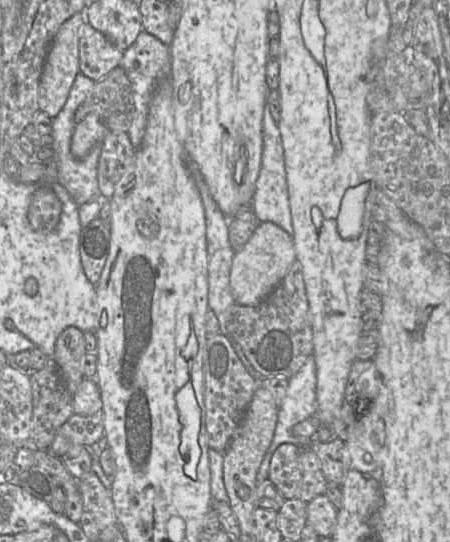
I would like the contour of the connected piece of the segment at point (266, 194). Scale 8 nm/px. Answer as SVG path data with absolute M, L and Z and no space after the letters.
M267 103L263 115L263 154L261 169L256 183L255 194L251 202L251 209L260 222L272 222L293 237L294 231L289 204L284 149L278 123L273 118Z

